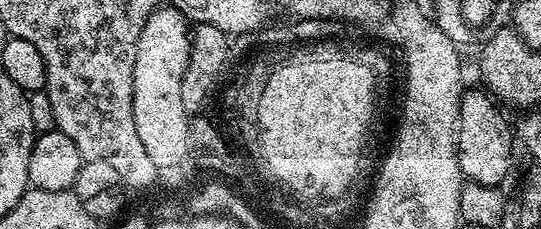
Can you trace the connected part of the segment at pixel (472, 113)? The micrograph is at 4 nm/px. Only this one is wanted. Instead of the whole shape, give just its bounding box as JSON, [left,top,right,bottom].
[458,88,516,186]

